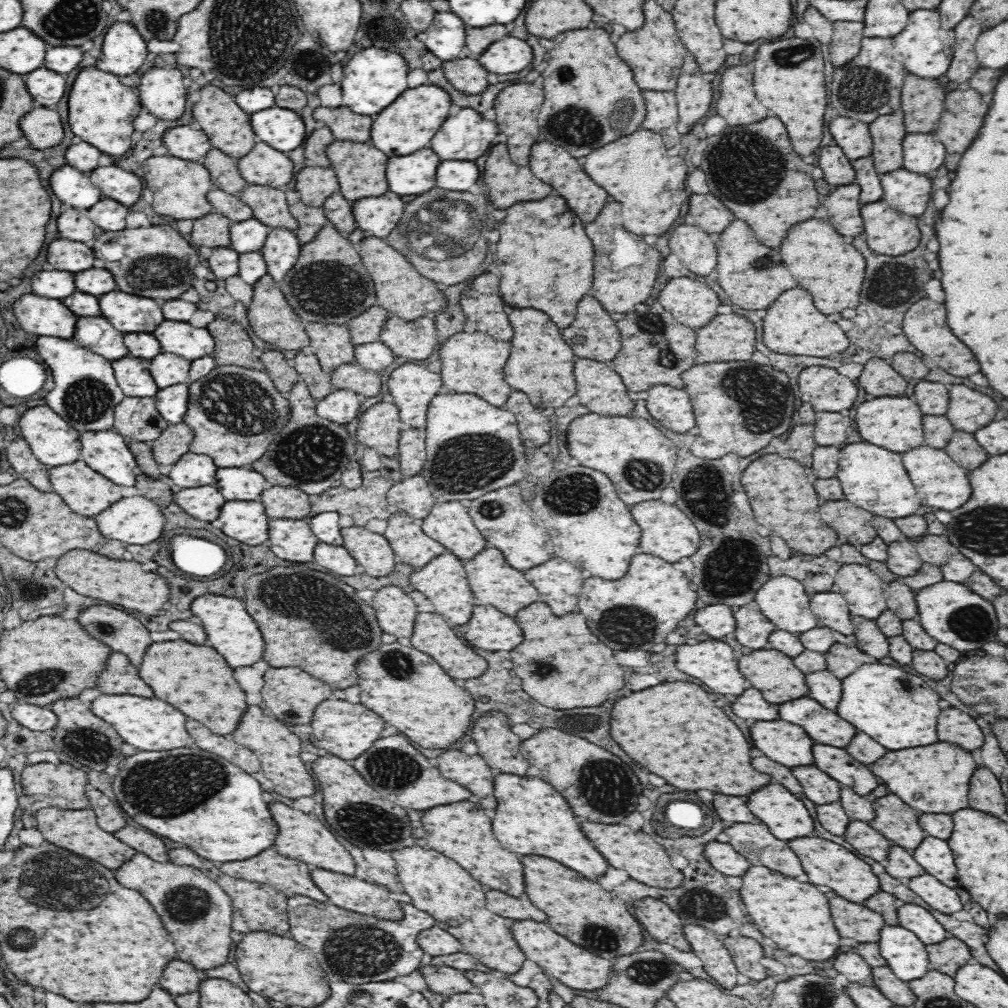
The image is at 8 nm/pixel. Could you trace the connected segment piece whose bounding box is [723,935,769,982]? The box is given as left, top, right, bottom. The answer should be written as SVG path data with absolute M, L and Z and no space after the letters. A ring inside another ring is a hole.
M729 935L723 940L723 943L740 974L757 982L767 977L768 970L760 964L760 960L764 958L764 952L762 952L762 946L754 938Z

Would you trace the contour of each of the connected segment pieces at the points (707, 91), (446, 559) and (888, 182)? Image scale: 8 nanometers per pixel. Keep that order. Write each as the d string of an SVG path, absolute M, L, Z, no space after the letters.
M688 56L684 60L676 81L675 97L679 121L686 125L696 124L702 120L712 104L712 82L704 78L696 60Z
M453 553L436 556L424 566L416 568L410 575L411 586L416 591L426 595L426 598L435 606L434 610L451 627L466 624L472 616L475 607L475 597L469 585L464 562Z
M902 167L896 172L882 174L882 188L884 188L882 200L890 204L894 210L910 216L920 216L924 214L930 202L932 180Z

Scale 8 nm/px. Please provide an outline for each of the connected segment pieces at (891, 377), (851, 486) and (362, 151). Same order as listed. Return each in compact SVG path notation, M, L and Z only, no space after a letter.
M872 357L864 366L858 386L872 396L904 396L906 380L886 359Z
M858 442L850 444L840 452L838 480L842 482L846 500L852 504L886 518L912 516L920 508L920 498L902 466L902 458L896 452L888 452L874 444Z
M332 142L326 148L326 156L332 162L332 168L340 180L340 188L342 194L346 198L350 198L350 202L354 198L364 198L364 196L380 196L388 190L388 182L386 182L386 162L388 156L384 156L382 152L378 152L378 148L374 146L364 146L358 142Z

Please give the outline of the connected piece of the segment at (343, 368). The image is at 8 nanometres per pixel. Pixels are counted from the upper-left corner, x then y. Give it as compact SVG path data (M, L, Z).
M344 363L330 372L332 389L352 390L366 397L380 394L380 375L376 371L366 370L360 364Z

